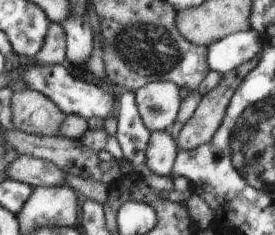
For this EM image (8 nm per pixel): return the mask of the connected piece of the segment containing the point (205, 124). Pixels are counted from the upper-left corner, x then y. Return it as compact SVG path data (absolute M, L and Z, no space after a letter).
M256 54L250 61L222 75L220 83L202 96L200 104L175 139L177 151L194 151L214 137L222 123L231 96L239 83L258 65Z

